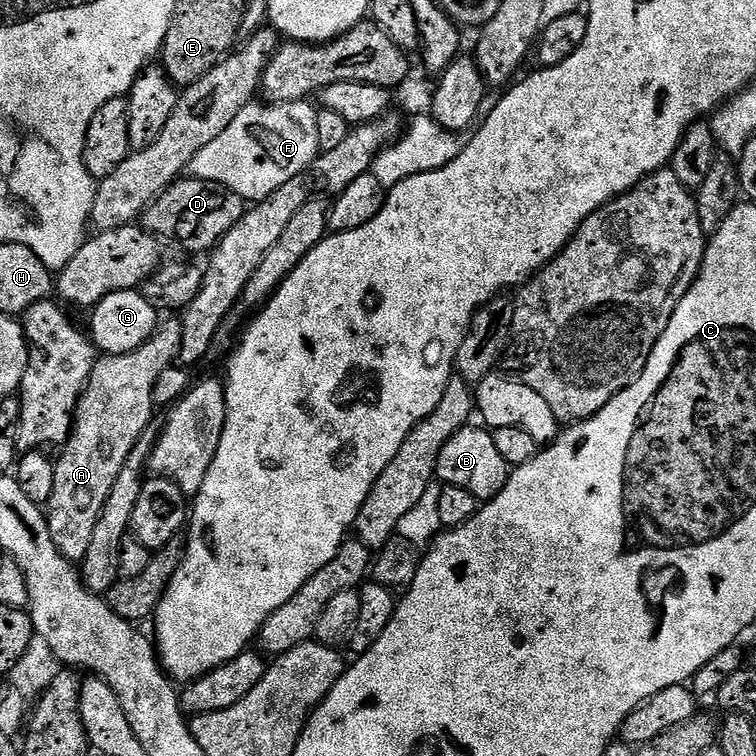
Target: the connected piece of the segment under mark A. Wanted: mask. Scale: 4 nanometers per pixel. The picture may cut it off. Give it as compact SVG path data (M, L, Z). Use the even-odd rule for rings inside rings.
M161 319L156 325L156 332L138 350L127 352L126 354L118 354L117 356L101 355L97 359L96 365L92 367L92 373L86 382L84 393L80 395L80 401L76 407L76 415L72 421L72 433L68 435L68 441L59 449L60 457L57 455L54 460L56 466L54 470L54 490L56 492L50 494L46 505L46 515L48 525L50 526L50 538L54 538L54 546L58 546L58 550L68 560L79 562L86 558L86 550L90 547L90 541L94 534L94 525L98 523L98 514L102 514L102 506L106 506L106 498L110 498L110 490L114 490L114 482L118 482L118 474L122 474L122 470L126 466L126 458L130 458L130 450L134 450L134 442L138 442L138 438L144 433L146 426L153 423L154 416L152 416L152 411L154 411L154 405L152 403L152 395L154 394L154 386L158 382L158 374L162 374L162 370L173 367L177 363L180 355L181 342L182 326L180 325L179 319Z

